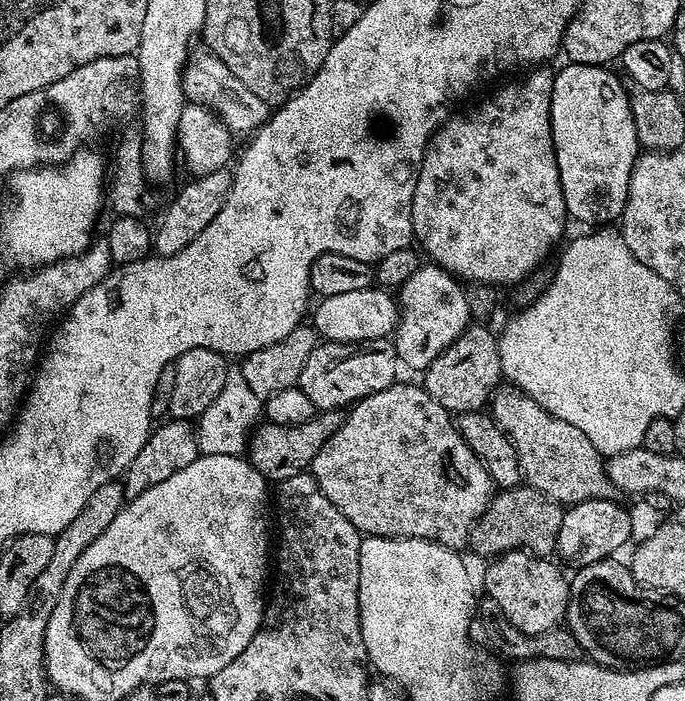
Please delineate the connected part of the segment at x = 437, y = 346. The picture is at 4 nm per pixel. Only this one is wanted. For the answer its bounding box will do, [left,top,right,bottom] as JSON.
[394,274,470,370]

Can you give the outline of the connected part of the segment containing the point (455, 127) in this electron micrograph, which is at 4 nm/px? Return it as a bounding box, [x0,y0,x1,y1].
[412,66,570,286]

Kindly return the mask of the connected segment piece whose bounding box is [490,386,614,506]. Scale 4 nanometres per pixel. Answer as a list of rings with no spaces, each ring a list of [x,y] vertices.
[[[512,386],[501,387],[493,395],[490,415],[514,446],[520,474],[527,487],[538,489],[562,506],[581,504],[583,500],[613,499],[614,487],[601,452],[580,430],[570,426],[570,422],[554,418]]]

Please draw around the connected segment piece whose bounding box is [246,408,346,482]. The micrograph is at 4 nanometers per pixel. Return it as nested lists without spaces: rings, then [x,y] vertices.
[[[329,408],[302,425],[257,423],[247,443],[247,459],[252,467],[257,468],[269,481],[279,482],[297,476],[311,465],[318,450],[322,450],[324,443],[339,430],[345,415],[345,409]]]

